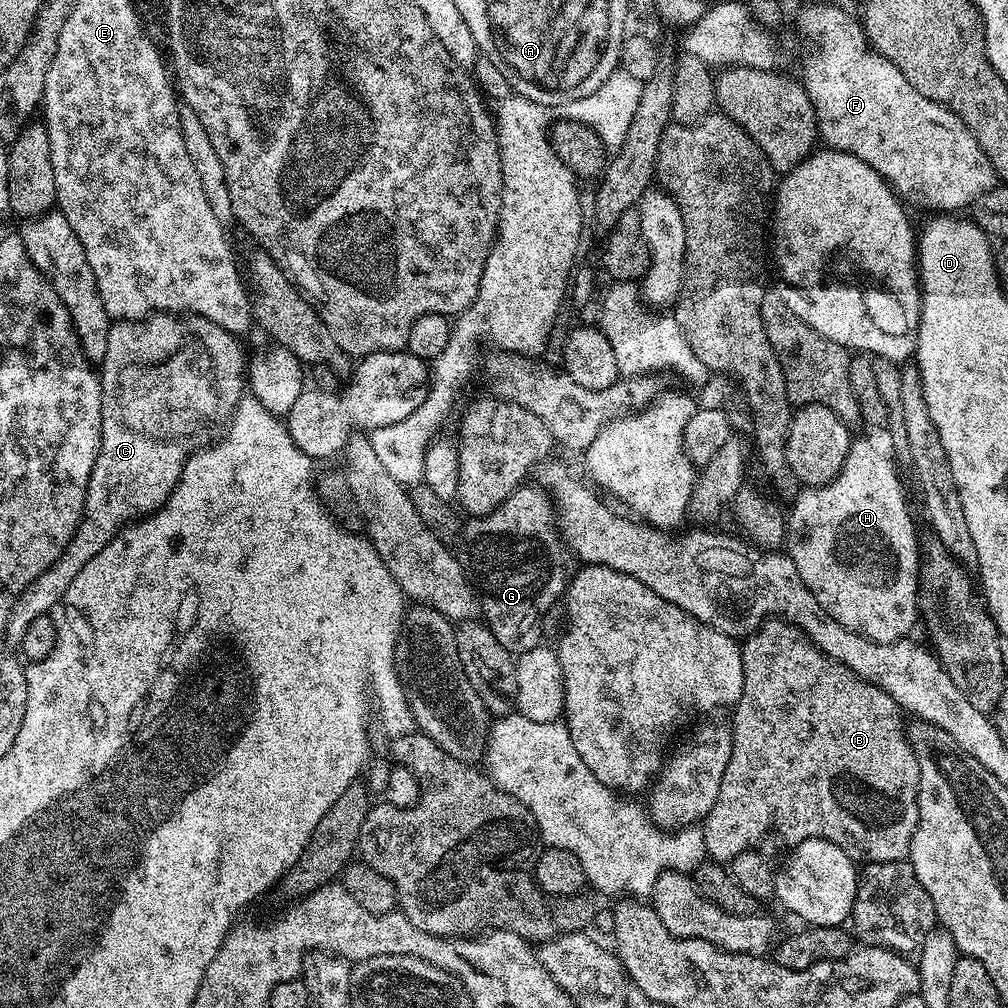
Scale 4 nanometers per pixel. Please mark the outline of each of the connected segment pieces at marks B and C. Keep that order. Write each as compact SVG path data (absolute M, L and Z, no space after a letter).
M773 618L764 621L755 632L751 633L751 635L743 641L740 653L742 654L744 681L742 682L740 701L734 705L734 711L731 713L733 716L732 720L730 719L730 727L732 730L732 753L730 754L730 762L726 762L726 774L722 774L722 786L718 790L718 798L714 802L714 806L708 812L708 815L705 816L702 821L704 837L706 838L706 850L708 851L709 857L716 862L731 862L735 856L742 854L748 848L753 847L753 845L763 840L765 836L769 835L769 833L774 830L775 835L779 836L781 841L788 846L798 845L804 840L825 840L826 842L834 842L834 846L841 848L847 856L852 857L853 861L856 862L873 864L874 862L894 862L895 860L905 859L905 857L911 853L914 830L918 826L918 782L920 779L918 778L918 758L914 758L914 750L908 741L906 716L902 711L900 704L896 702L890 694L886 694L886 690L882 690L878 686L866 682L861 676L854 674L846 666L842 666L838 662L831 660L825 652L818 650L818 646L814 646L814 642L810 642L810 638L801 630L801 628L795 628L793 624L788 623L787 620Z
M162 312L145 316L143 320L113 323L110 342L106 342L106 358L98 368L102 390L102 438L87 484L84 517L59 558L30 586L21 589L9 605L4 636L9 647L18 648L25 640L30 623L51 613L74 578L91 565L93 558L111 547L110 542L116 534L119 535L127 519L132 522L138 517L151 515L165 504L179 484L185 462L194 449L207 448L224 435L232 423L238 402L246 395L246 352L244 356L236 340L239 339L222 330L222 326L191 314Z

